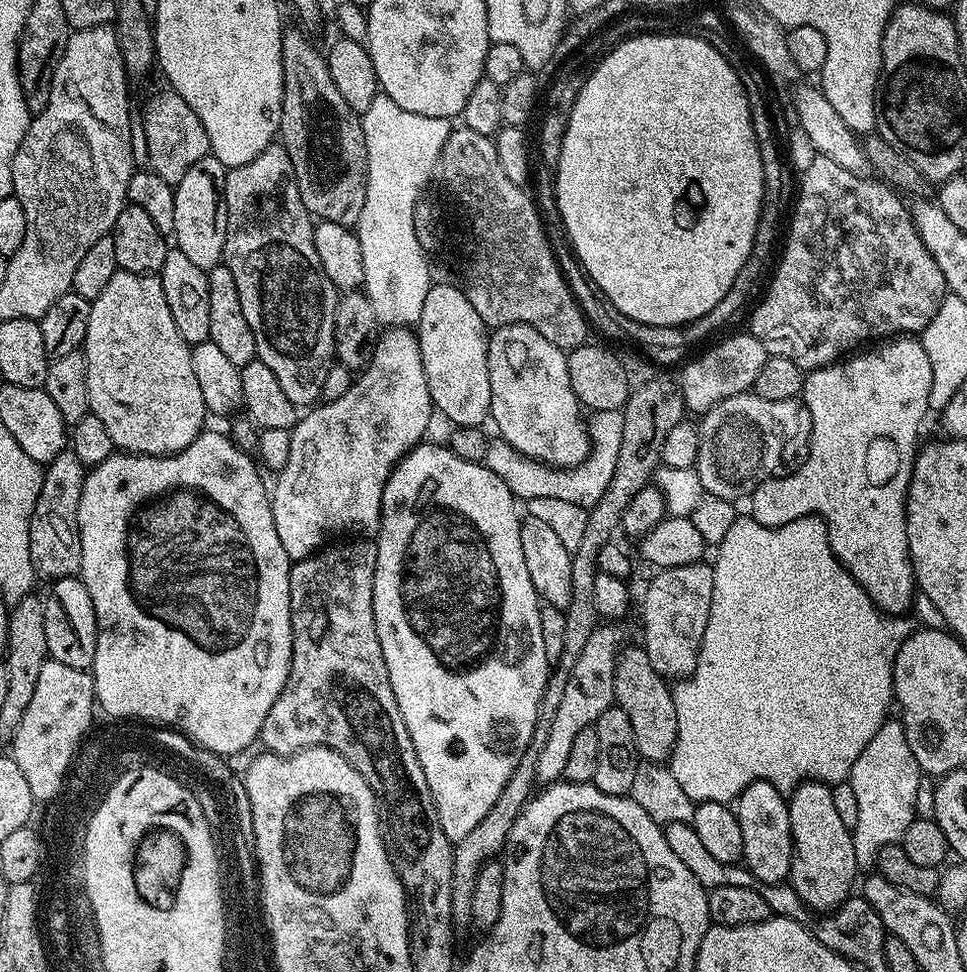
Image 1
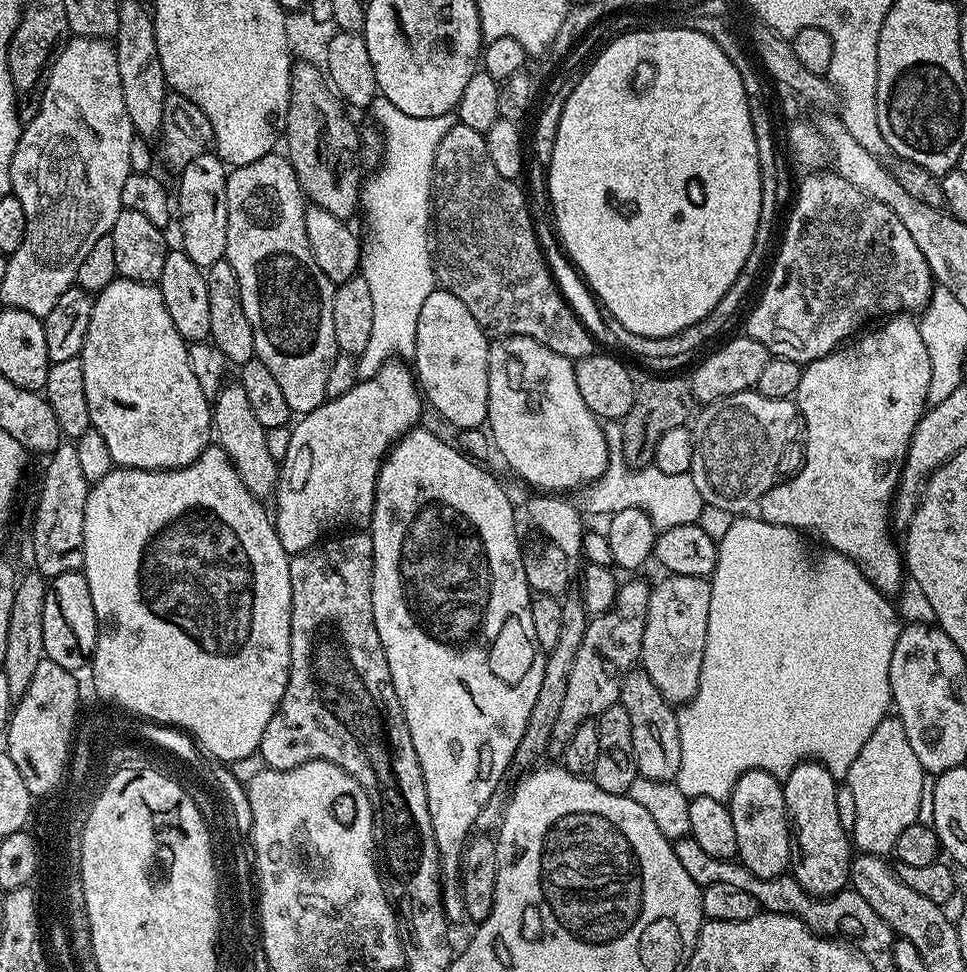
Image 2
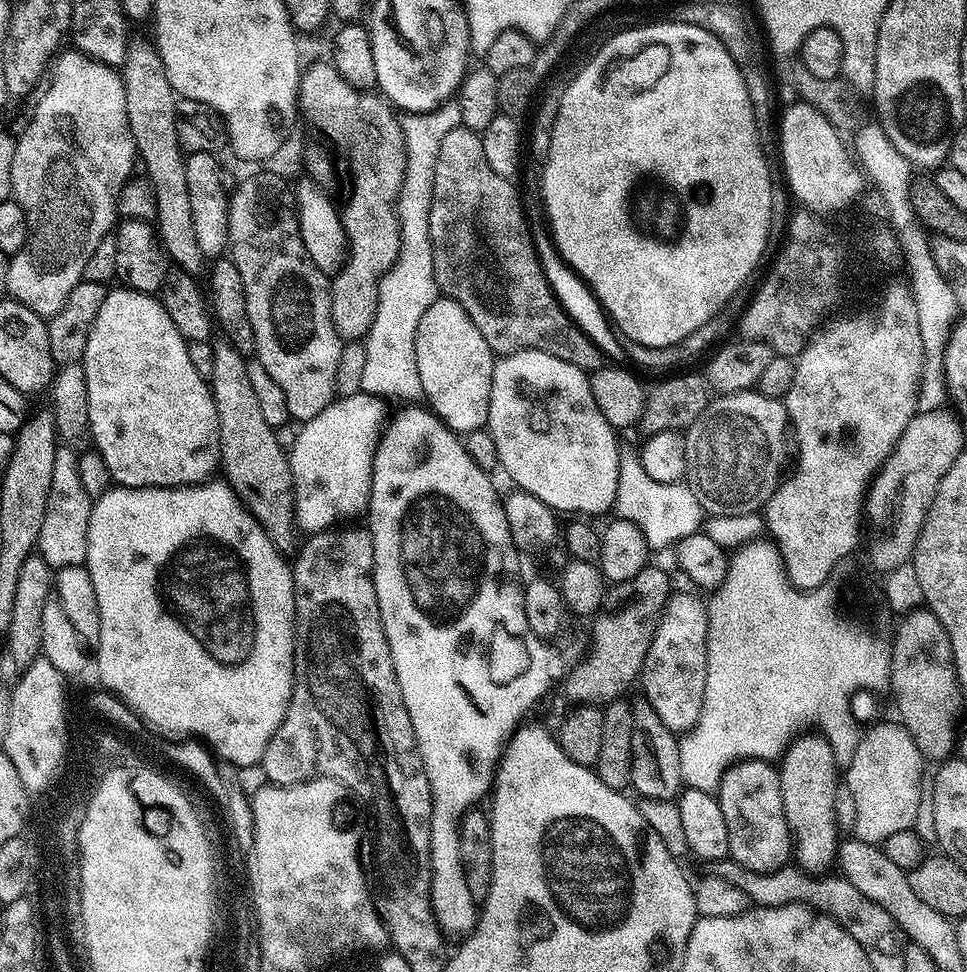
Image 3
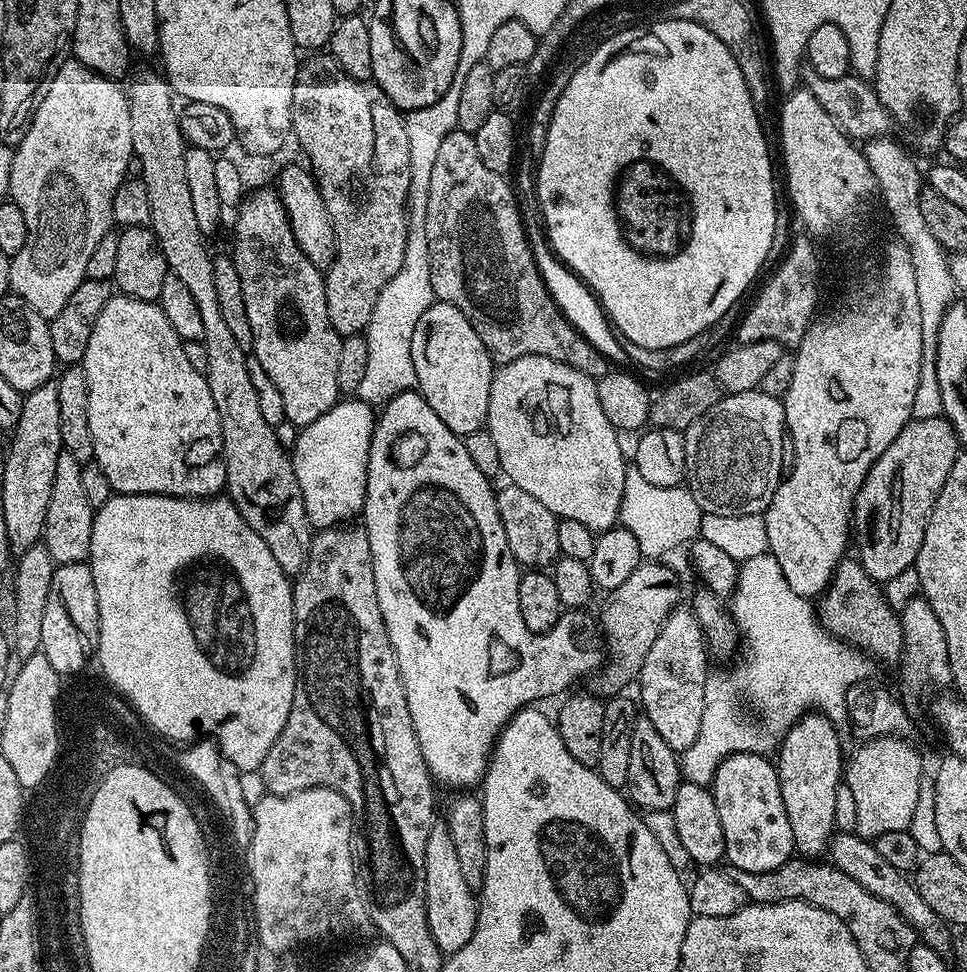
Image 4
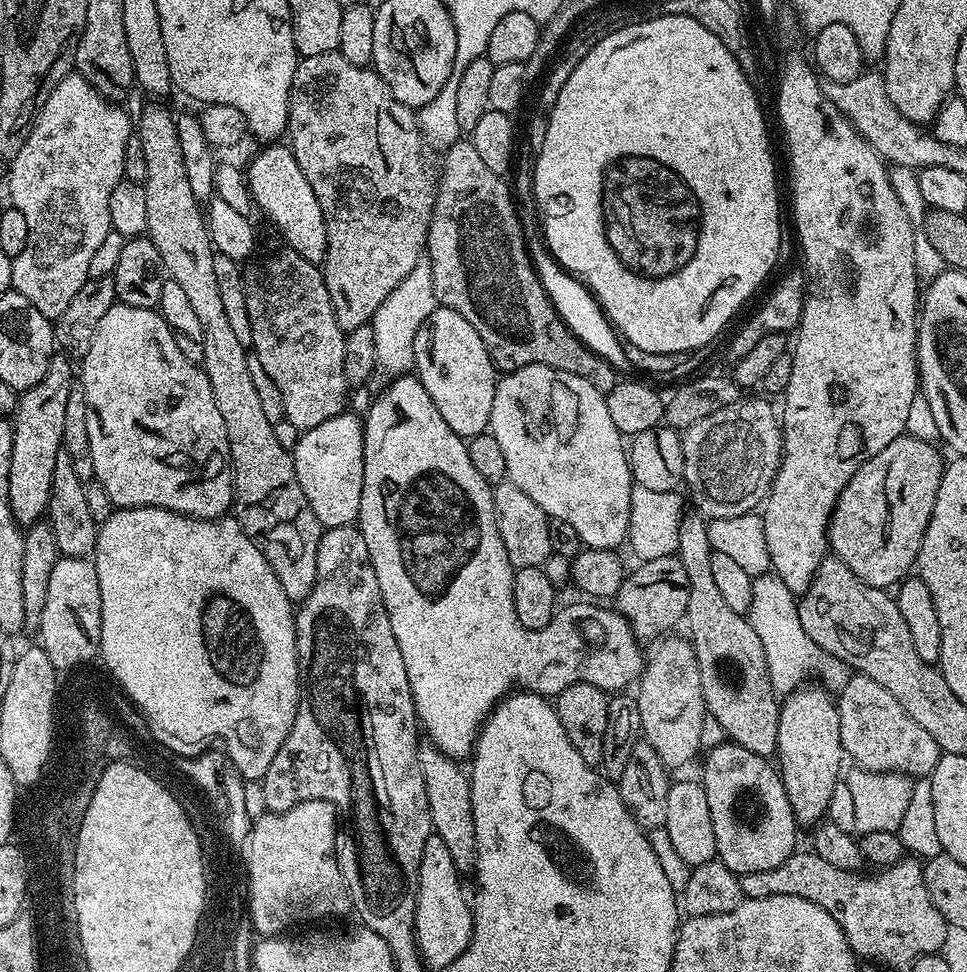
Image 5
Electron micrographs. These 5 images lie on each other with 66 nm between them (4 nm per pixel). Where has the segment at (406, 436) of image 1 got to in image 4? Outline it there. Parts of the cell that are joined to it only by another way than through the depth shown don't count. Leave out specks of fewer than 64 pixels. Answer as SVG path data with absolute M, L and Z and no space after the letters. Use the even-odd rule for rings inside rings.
M344 398L331 408L318 422L307 424L299 429L296 437L296 447L291 449L290 455L294 474L298 478L300 493L304 499L304 509L313 529L337 527L341 522L348 522L351 516L359 517L364 511L366 498L366 482L368 481L368 459L372 435L376 429L377 413L373 405L367 404L359 398Z

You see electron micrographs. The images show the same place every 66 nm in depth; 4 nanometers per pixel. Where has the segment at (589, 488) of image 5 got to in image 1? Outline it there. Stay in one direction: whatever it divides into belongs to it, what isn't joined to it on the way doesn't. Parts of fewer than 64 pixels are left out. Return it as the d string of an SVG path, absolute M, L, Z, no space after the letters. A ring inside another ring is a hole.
M507 324L495 329L488 337L488 369L490 370L490 409L491 423L496 423L499 439L505 440L514 450L518 450L522 455L529 456L532 460L539 460L542 464L549 466L575 466L582 463L590 447L588 430L585 417L580 417L582 405L577 400L574 390L570 386L570 370L568 369L568 358L565 349L554 346L554 342L546 342L538 330L534 330L529 324Z

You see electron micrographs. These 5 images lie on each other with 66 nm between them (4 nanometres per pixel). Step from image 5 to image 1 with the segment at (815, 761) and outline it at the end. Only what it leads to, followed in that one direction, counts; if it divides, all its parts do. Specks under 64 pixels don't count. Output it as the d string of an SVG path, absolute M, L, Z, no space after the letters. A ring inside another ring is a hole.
M805 781L792 790L787 797L790 826L792 827L792 889L802 898L808 909L816 914L827 914L839 904L847 902L853 895L852 883L856 880L858 867L855 860L853 829L840 821L838 810L834 806L834 794L829 785L819 781Z

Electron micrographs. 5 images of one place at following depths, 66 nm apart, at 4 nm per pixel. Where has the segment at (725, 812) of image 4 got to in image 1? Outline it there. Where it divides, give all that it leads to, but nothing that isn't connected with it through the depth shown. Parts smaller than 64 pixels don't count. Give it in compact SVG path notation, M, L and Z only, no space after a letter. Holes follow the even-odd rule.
M755 780L734 801L738 826L742 826L743 867L761 885L783 884L792 875L792 827L785 793L765 780Z

